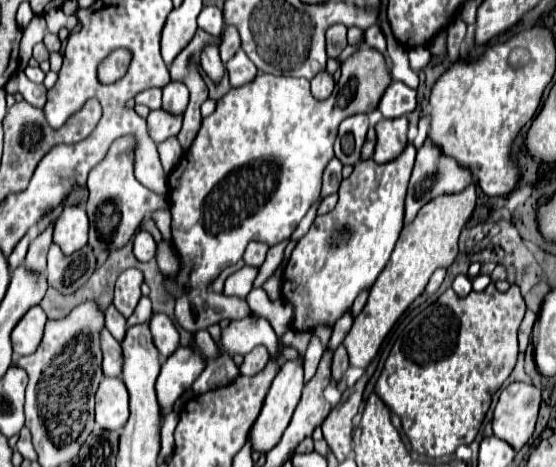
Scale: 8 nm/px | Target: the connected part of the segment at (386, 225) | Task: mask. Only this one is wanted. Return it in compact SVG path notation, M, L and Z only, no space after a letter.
M408 143L408 147L404 149L404 155L400 155L392 163L378 165L372 159L360 161L354 167L352 175L342 181L338 189L340 199L336 207L330 213L316 217L310 231L296 243L290 255L290 261L284 269L284 283L282 283L282 297L294 307L292 327L296 331L312 331L322 325L334 327L336 319L340 319L340 315L344 315L352 307L354 299L362 291L374 285L382 269L388 265L396 239L404 225L402 223L404 221L404 195L406 195L406 185L412 173L414 157L416 157L416 149L412 143Z

